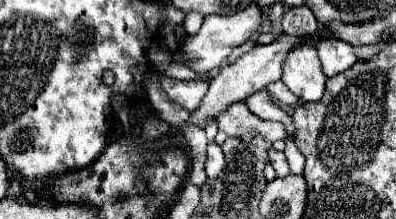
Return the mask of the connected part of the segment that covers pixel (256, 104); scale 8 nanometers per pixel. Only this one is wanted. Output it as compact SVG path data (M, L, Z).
M261 90L261 92L253 92L251 96L245 98L245 104L249 106L249 110L259 116L261 120L275 120L275 122L281 122L285 124L287 132L289 132L289 138L295 138L295 126L293 126L293 118L289 114L285 114L281 108L277 108L273 102L271 102L271 96L267 94L267 90Z

